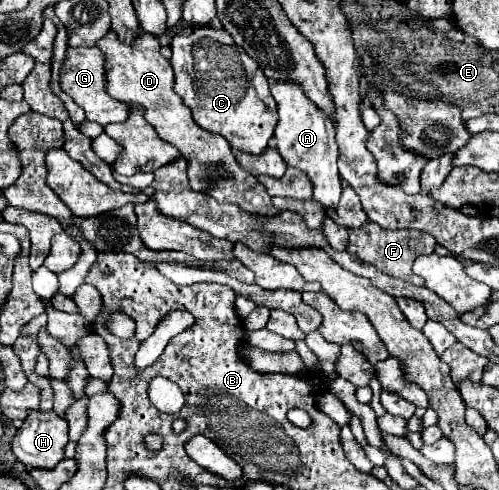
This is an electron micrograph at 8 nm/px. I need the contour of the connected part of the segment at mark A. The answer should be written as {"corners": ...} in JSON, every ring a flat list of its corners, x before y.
{"corners":[[276,82,272,88,272,96,278,104,278,126,274,130,276,136,276,148,280,156,286,160,288,166,294,166,302,172,306,172,314,184,314,200,320,202,324,208,336,206,342,194,342,180,338,174,338,144,336,144,336,132,334,124,308,96,304,96,304,90,298,84,292,82]]}

